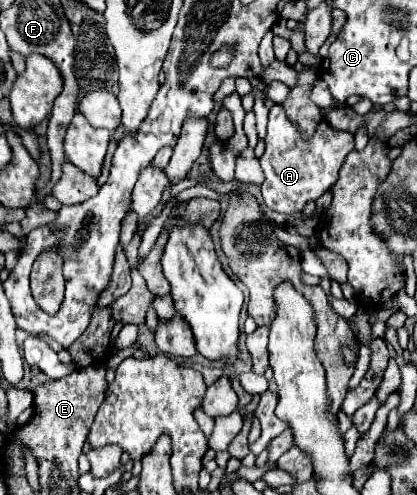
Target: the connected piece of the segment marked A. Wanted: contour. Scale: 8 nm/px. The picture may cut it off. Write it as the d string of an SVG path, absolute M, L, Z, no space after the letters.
M282 106L270 108L268 134L264 142L266 152L260 158L262 170L266 174L266 180L262 184L262 198L270 210L282 214L302 212L310 200L318 200L324 192L328 192L338 180L338 170L344 164L348 152L354 150L354 134L336 130L330 124L328 134L320 136L320 142L306 142L296 124L288 120Z

